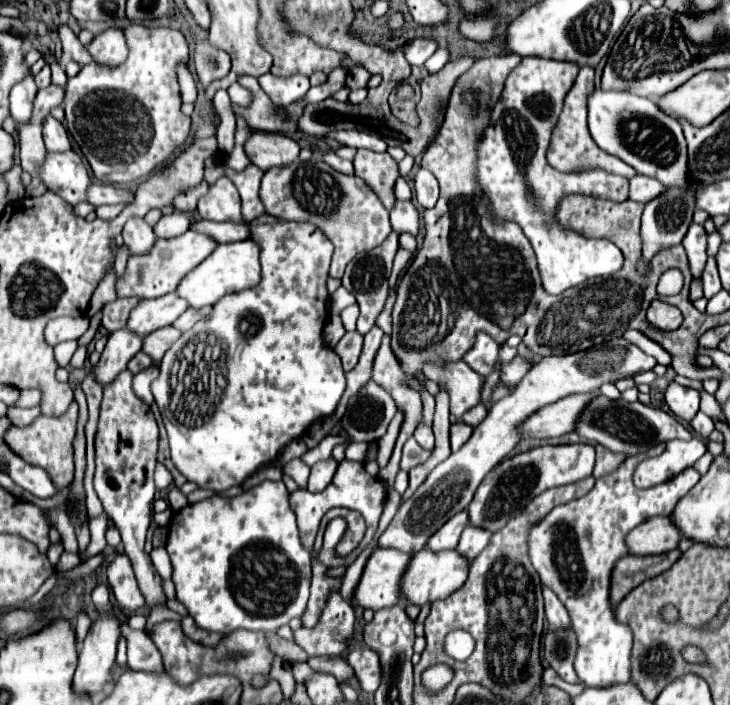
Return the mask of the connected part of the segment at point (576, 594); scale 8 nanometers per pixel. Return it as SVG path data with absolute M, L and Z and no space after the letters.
M666 443L652 446L646 454L626 458L614 472L596 480L596 486L582 498L556 506L542 520L532 524L528 532L528 556L542 584L550 588L560 602L572 612L572 628L578 636L576 674L584 686L604 688L614 682L630 680L630 658L634 634L628 624L616 620L610 602L610 578L616 560L628 554L626 534L652 516L668 516L674 512L680 498L700 480L698 470L686 468L678 476L648 490L636 488L632 474L644 458L662 454Z

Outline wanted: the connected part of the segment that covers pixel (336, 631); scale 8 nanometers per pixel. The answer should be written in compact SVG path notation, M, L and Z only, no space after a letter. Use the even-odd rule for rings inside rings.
M334 592L332 600L328 600L328 608L324 608L324 616L320 624L312 630L302 628L294 632L294 642L306 650L308 656L322 654L342 654L346 650L346 642L352 636L354 626L354 610L344 602L344 598Z

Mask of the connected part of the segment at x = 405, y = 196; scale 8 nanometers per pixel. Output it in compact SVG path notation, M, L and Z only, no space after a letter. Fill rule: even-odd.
M402 176L396 180L396 186L394 186L394 196L396 196L398 200L410 200L410 198L412 198L412 190L410 190L408 182L406 182Z

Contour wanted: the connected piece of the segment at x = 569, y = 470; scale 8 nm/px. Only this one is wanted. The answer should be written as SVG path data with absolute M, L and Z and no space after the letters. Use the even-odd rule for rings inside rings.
M564 444L564 446L538 446L528 452L520 452L512 458L502 460L476 490L474 500L468 506L470 524L488 528L490 532L500 530L516 512L524 510L526 504L540 492L578 482L592 474L594 468L594 446L590 444ZM514 476L514 480L512 480ZM518 478L518 480L516 480Z

